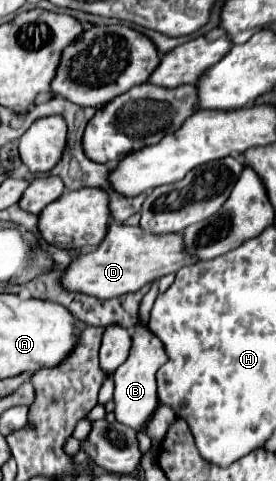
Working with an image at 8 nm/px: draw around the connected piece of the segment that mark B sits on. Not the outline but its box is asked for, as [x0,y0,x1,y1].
[113,325,167,431]

